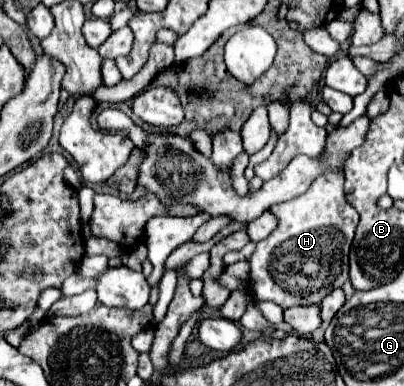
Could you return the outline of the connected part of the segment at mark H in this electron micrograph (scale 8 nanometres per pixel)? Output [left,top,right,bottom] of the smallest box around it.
[250,169,358,309]

